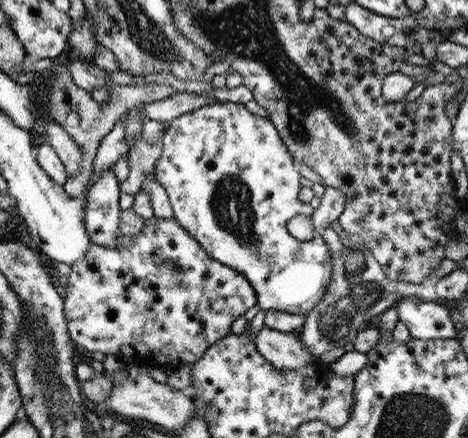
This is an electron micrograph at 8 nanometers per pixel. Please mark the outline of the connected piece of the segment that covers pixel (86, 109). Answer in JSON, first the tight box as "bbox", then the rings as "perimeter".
{"bbox":[47,55,177,198],"perimeter":[[[62,55],[57,62],[52,62],[48,68],[51,69],[51,87],[47,89],[47,102],[50,105],[50,116],[63,130],[73,139],[73,142],[79,146],[81,154],[80,170],[78,175],[68,178],[63,184],[64,193],[71,198],[85,196],[87,184],[90,180],[90,174],[95,166],[92,164],[93,156],[99,147],[100,140],[112,129],[112,126],[119,118],[128,112],[130,108],[135,108],[138,104],[144,104],[167,98],[177,92],[171,86],[162,83],[144,83],[142,86],[131,85],[113,85],[108,90],[108,95],[104,103],[98,103],[93,100],[89,92],[75,86],[69,76],[66,64],[69,58]]]}

